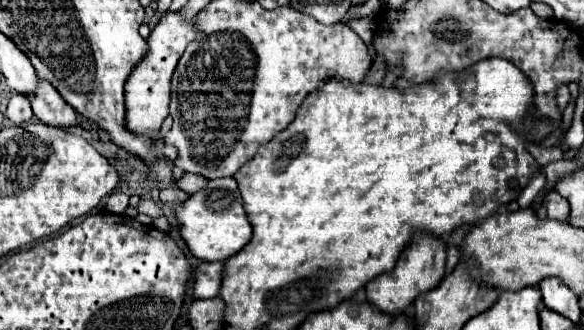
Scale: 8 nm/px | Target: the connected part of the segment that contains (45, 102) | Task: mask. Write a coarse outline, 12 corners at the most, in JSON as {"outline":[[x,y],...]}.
{"outline":[[47,81],[31,95],[35,117],[47,125],[73,127],[77,111]]}

